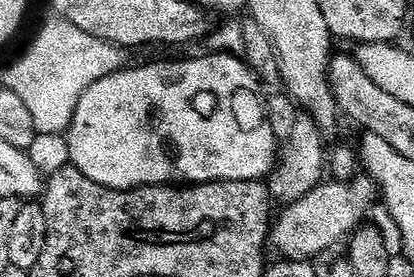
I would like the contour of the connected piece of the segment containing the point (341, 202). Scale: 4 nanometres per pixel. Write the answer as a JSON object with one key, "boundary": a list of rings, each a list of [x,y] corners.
{"boundary":[[[358,175],[352,181],[326,180],[317,185],[315,191],[303,195],[303,199],[288,204],[281,214],[276,214],[271,225],[271,245],[277,248],[282,258],[302,261],[304,259],[317,259],[324,249],[332,247],[336,241],[344,242],[366,220],[365,217],[373,209],[373,204],[378,204],[379,190],[376,181],[368,175]]]}

